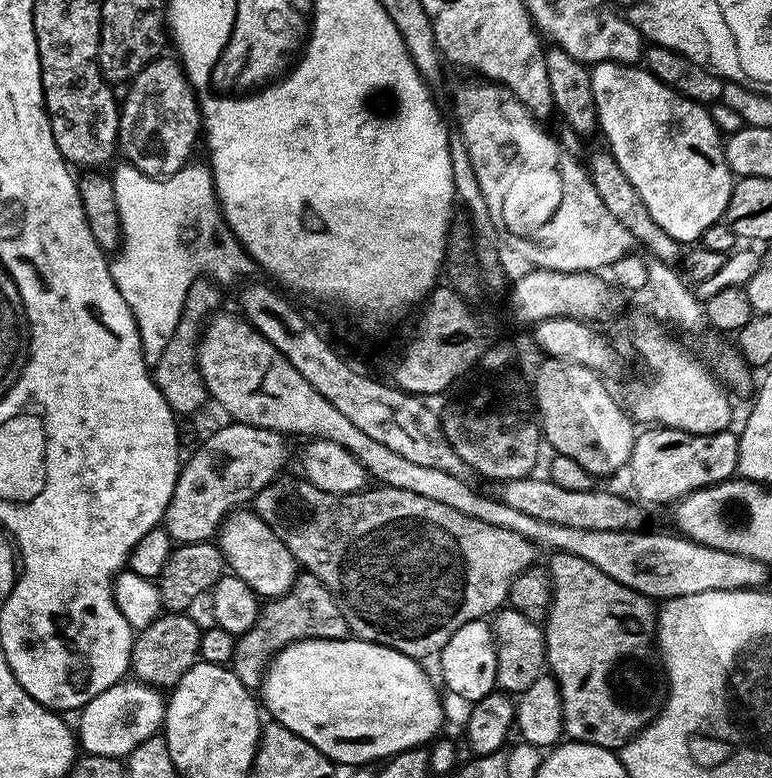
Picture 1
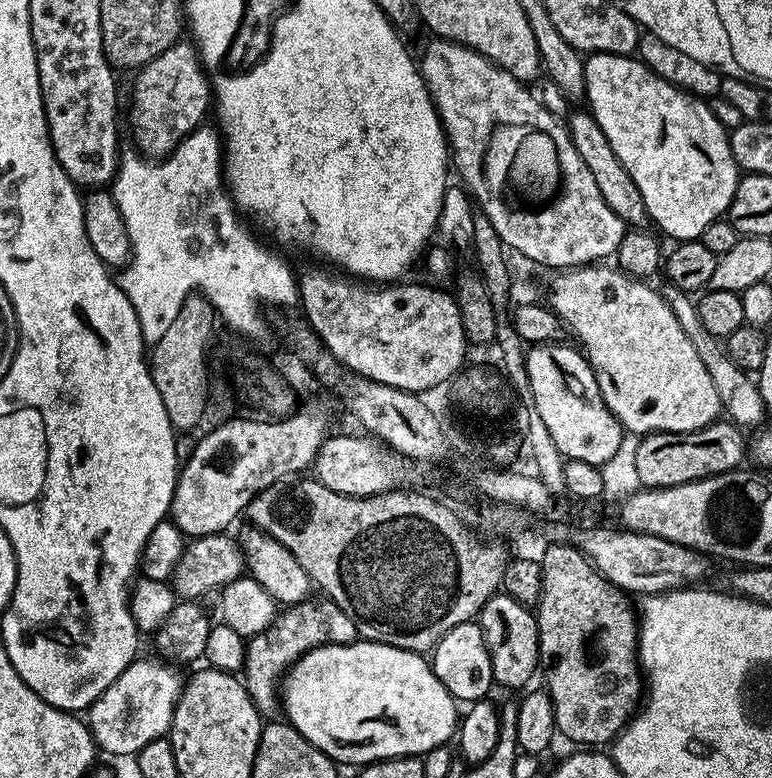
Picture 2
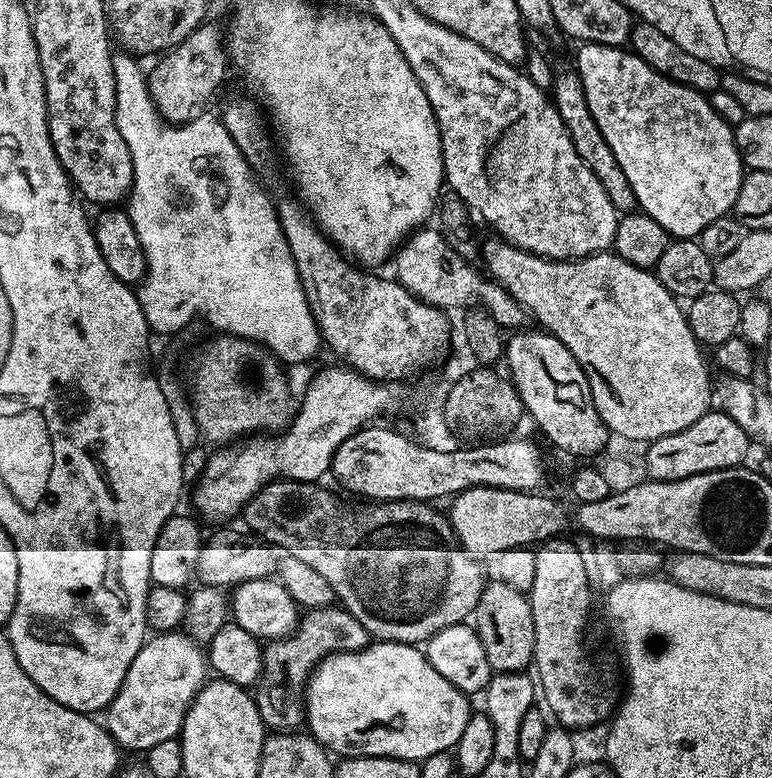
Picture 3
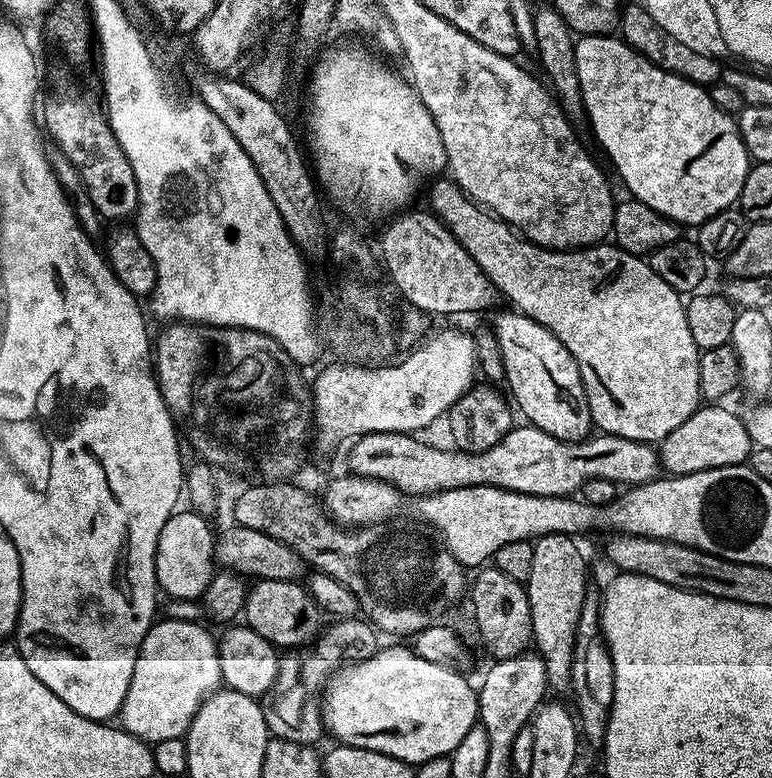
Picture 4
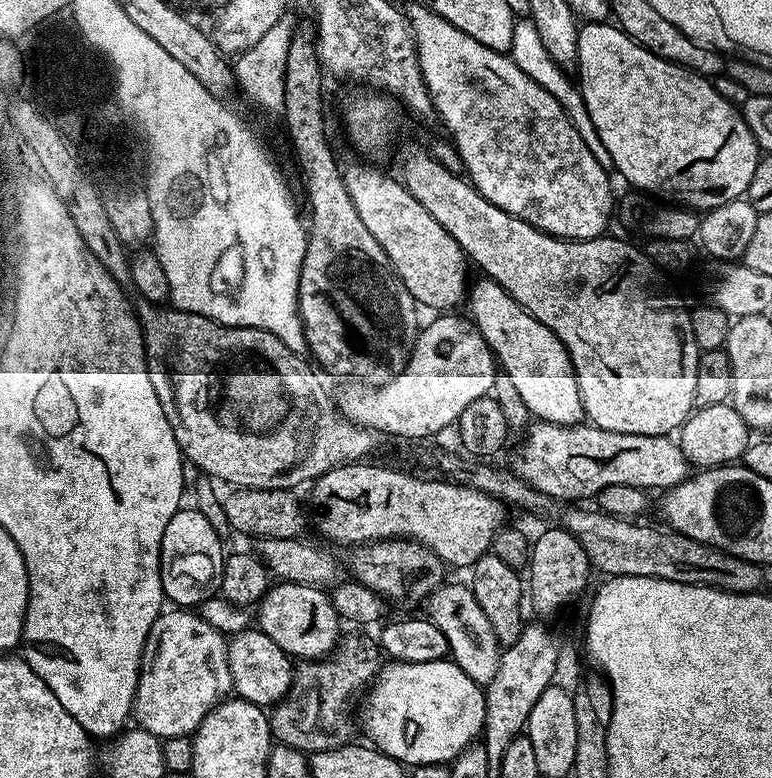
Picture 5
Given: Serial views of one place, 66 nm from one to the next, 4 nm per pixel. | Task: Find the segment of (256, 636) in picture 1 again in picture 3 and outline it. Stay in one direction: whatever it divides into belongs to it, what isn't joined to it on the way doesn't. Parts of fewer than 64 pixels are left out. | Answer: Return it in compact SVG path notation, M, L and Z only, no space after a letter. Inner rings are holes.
M339 606L307 609L299 617L294 630L279 638L269 639L262 648L262 675L254 688L256 709L265 726L272 730L281 727L280 704L276 701L276 695L279 694L288 672L295 670L296 664L304 663L312 666L333 652L360 652L363 648L367 648L369 643L370 637L366 626L362 626L358 618L354 618L345 608Z

